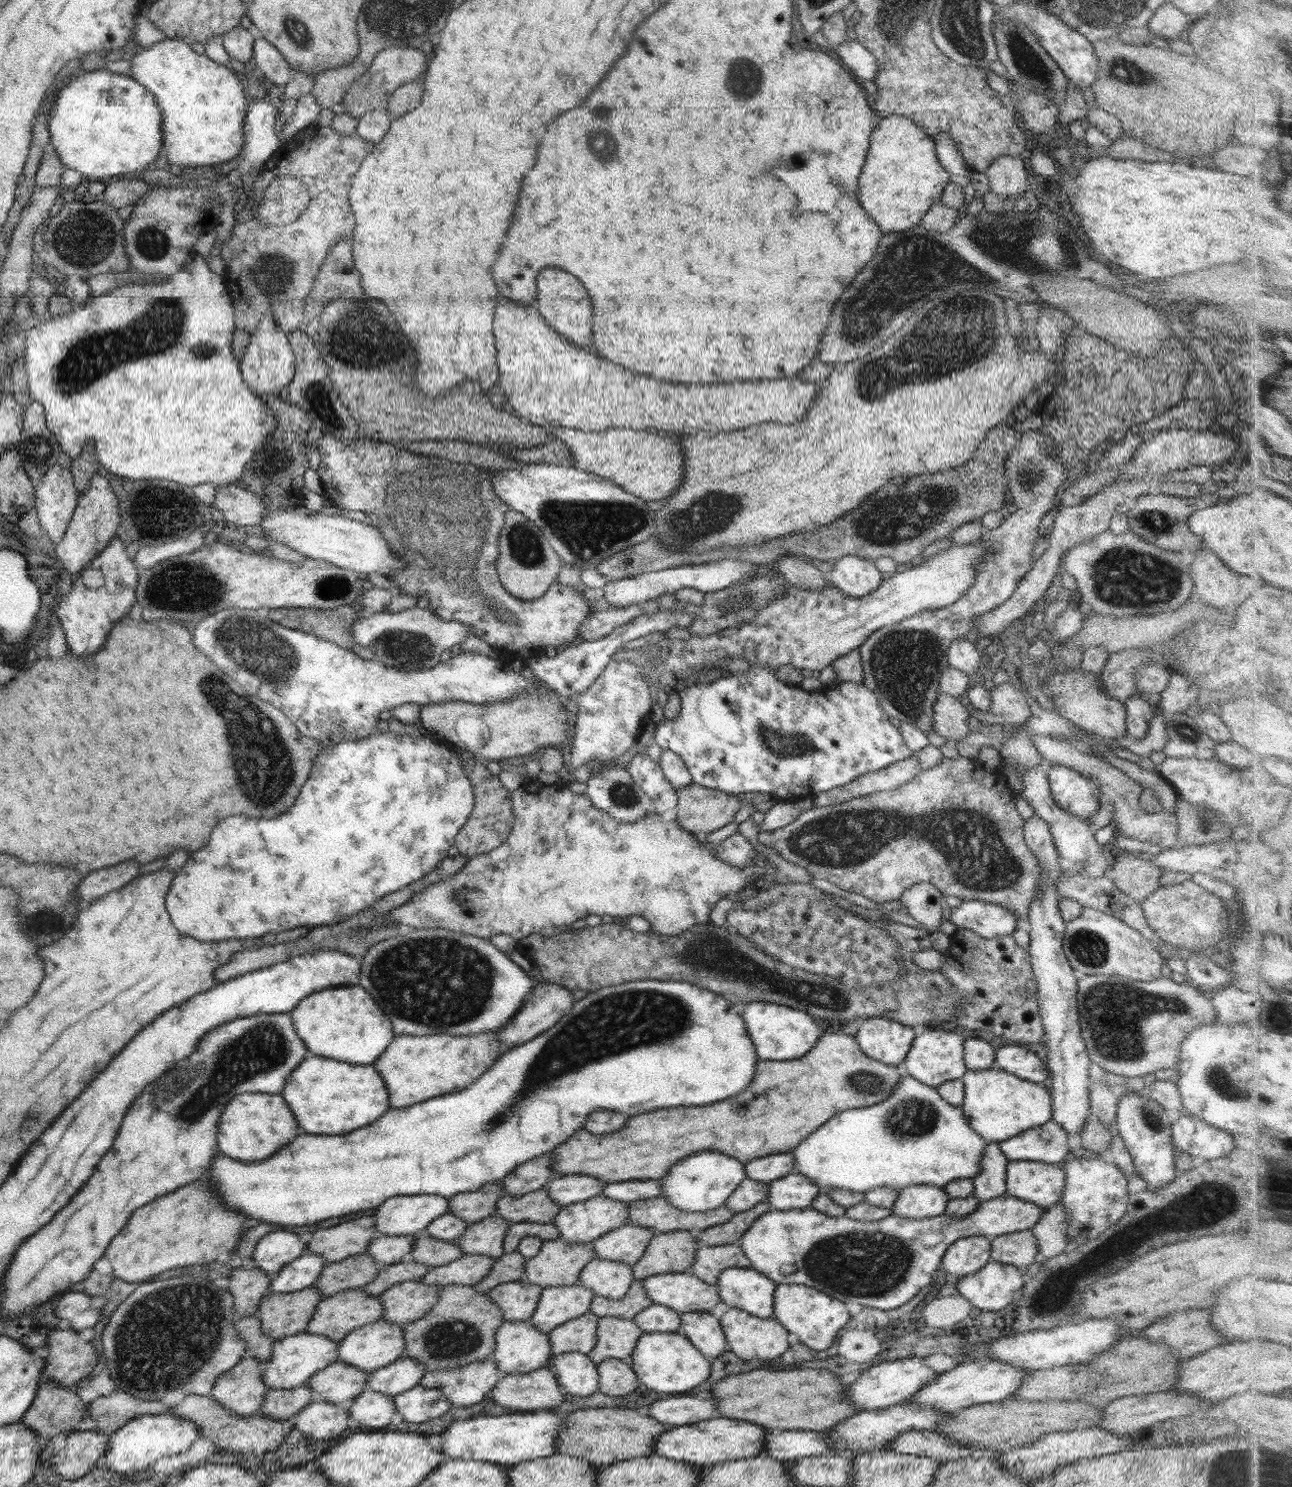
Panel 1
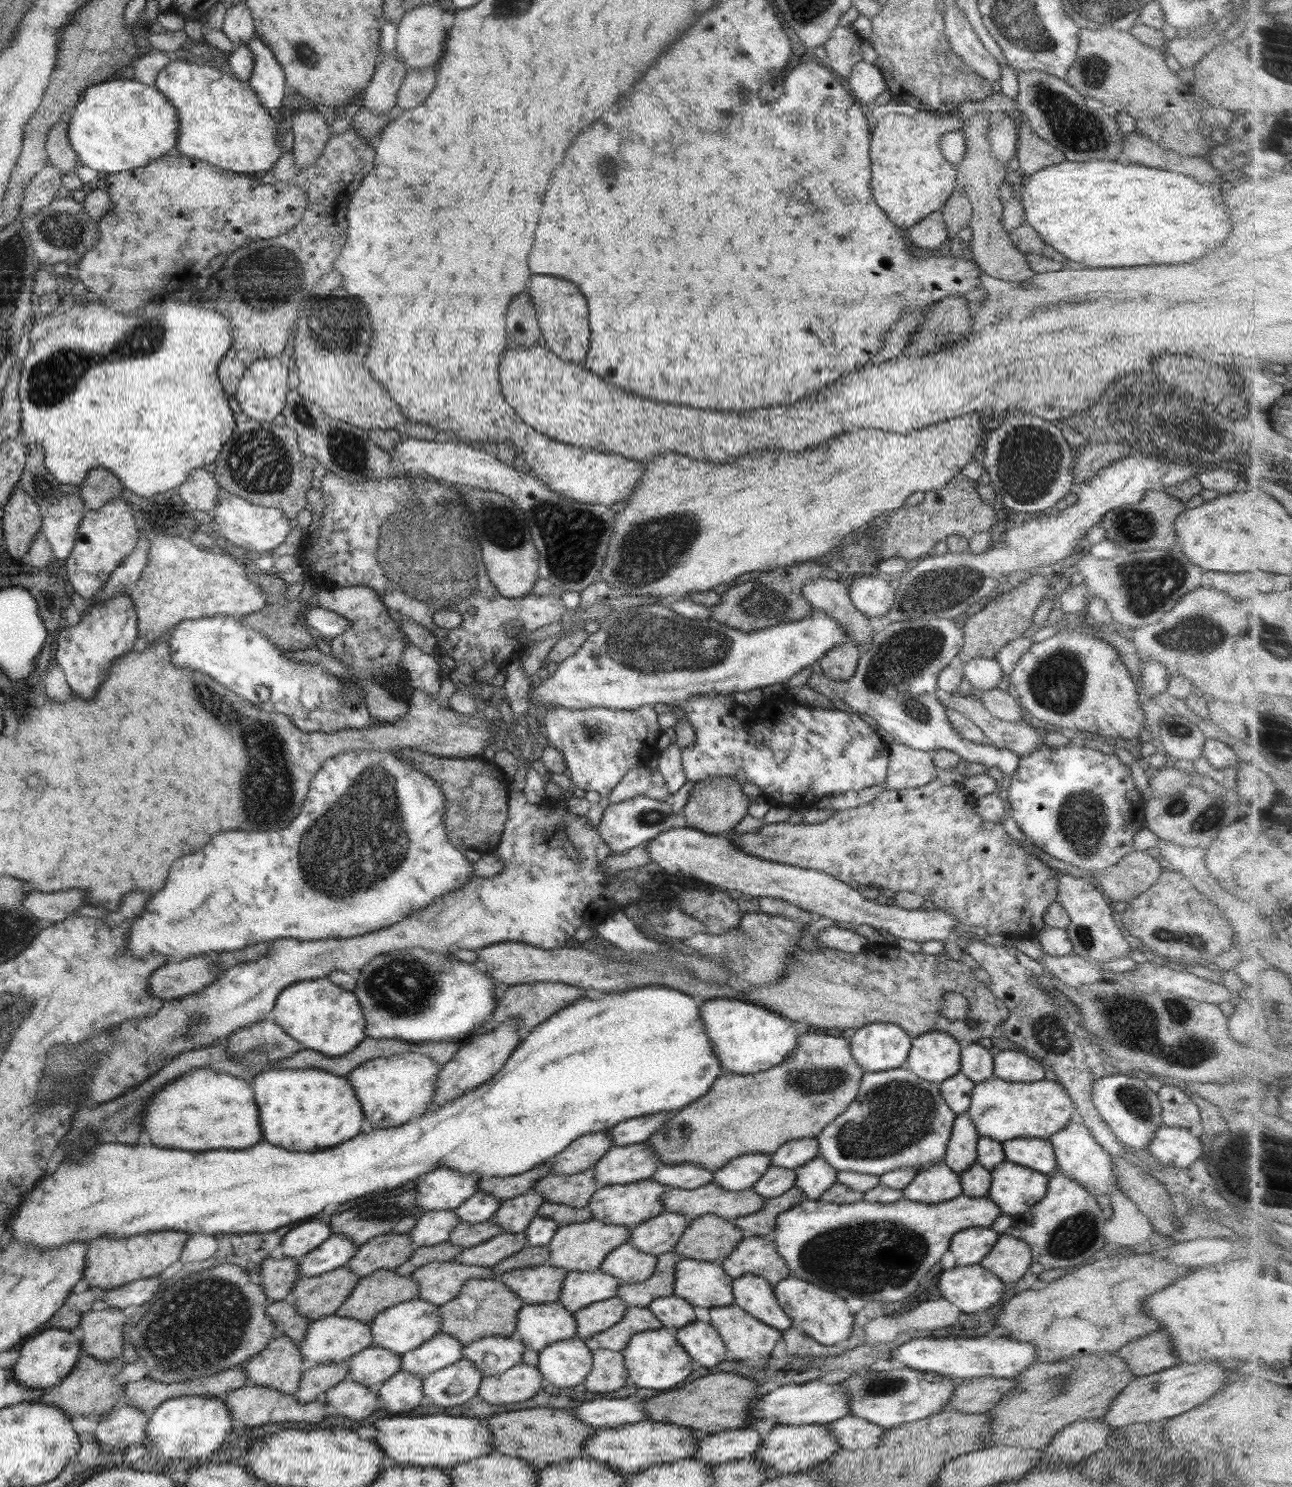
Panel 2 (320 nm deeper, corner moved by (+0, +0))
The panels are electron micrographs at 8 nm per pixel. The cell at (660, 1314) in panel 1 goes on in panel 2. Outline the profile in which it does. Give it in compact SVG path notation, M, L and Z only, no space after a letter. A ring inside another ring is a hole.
M674 1294L655 1298L647 1307L660 1320L660 1324L671 1331L678 1330L696 1320L694 1307Z

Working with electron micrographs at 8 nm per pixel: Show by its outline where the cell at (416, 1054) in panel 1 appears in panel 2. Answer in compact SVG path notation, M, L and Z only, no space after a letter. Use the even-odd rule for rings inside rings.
M407 1052L373 1058L363 1062L360 1068L348 1074L348 1082L362 1104L364 1118L372 1128L390 1128L408 1123L410 1119L426 1113L432 1095L436 1090L437 1074L442 1064L438 1064L425 1054Z

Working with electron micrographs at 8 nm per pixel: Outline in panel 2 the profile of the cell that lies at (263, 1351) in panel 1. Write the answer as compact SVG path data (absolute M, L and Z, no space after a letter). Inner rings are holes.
M291 1299L270 1302L264 1312L274 1322L276 1334L282 1333L288 1336L296 1346L302 1344L310 1321L296 1312L295 1304Z

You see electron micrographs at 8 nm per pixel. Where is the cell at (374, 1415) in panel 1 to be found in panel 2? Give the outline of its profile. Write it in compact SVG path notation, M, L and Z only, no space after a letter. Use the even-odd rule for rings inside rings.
M400 1371L384 1382L378 1394L380 1402L390 1412L406 1412L408 1408L416 1408L425 1397L422 1379Z

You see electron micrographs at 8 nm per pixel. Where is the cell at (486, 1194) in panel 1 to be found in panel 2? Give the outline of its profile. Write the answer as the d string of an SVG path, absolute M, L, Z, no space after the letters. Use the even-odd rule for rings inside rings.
M550 1161L540 1163L522 1174L505 1177L484 1175L479 1179L477 1192L484 1191L496 1197L500 1202L530 1192L541 1178L551 1173Z

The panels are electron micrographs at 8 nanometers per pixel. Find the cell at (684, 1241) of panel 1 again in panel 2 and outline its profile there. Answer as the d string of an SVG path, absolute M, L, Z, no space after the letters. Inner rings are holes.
M716 1213L690 1220L688 1228L673 1248L683 1257L722 1265L746 1234L733 1222Z

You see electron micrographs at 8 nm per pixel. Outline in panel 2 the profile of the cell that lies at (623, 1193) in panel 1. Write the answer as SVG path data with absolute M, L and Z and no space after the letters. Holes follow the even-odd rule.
M660 1164L659 1169L651 1176L666 1188L692 1190L713 1182L713 1171L693 1164Z

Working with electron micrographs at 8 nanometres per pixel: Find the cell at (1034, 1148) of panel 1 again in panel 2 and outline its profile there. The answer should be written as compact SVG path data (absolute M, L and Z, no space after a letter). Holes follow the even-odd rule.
M1015 1138L1002 1143L1005 1158L1042 1174L1057 1168L1053 1146L1046 1138Z

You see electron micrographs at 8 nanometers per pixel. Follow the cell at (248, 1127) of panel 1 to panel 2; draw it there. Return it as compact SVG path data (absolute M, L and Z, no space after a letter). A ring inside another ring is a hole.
M212 1069L188 1070L152 1094L143 1110L141 1128L160 1148L196 1152L247 1149L262 1138L258 1105L248 1084L251 1082Z

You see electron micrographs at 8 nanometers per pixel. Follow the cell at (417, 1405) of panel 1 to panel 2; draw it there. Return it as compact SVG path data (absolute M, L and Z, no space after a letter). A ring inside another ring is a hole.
M462 1357L462 1360L425 1376L422 1390L437 1406L458 1406L477 1395L482 1380L476 1365Z

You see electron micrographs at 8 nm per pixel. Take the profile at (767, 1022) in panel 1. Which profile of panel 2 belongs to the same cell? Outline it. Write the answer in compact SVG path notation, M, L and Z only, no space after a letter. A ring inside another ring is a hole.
M738 998L708 999L699 1009L708 1038L712 1041L714 1054L719 1058L721 1069L724 1072L744 1075L756 1074L780 1064L794 1050L798 1037L804 1031L802 1026L796 1022L792 1023L782 1019L775 1011Z

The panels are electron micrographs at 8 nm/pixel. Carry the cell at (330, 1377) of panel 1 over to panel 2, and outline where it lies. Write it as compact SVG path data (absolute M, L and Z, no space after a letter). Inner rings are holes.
M371 1346L348 1360L348 1378L378 1392L396 1372L401 1370L401 1355L386 1348Z

